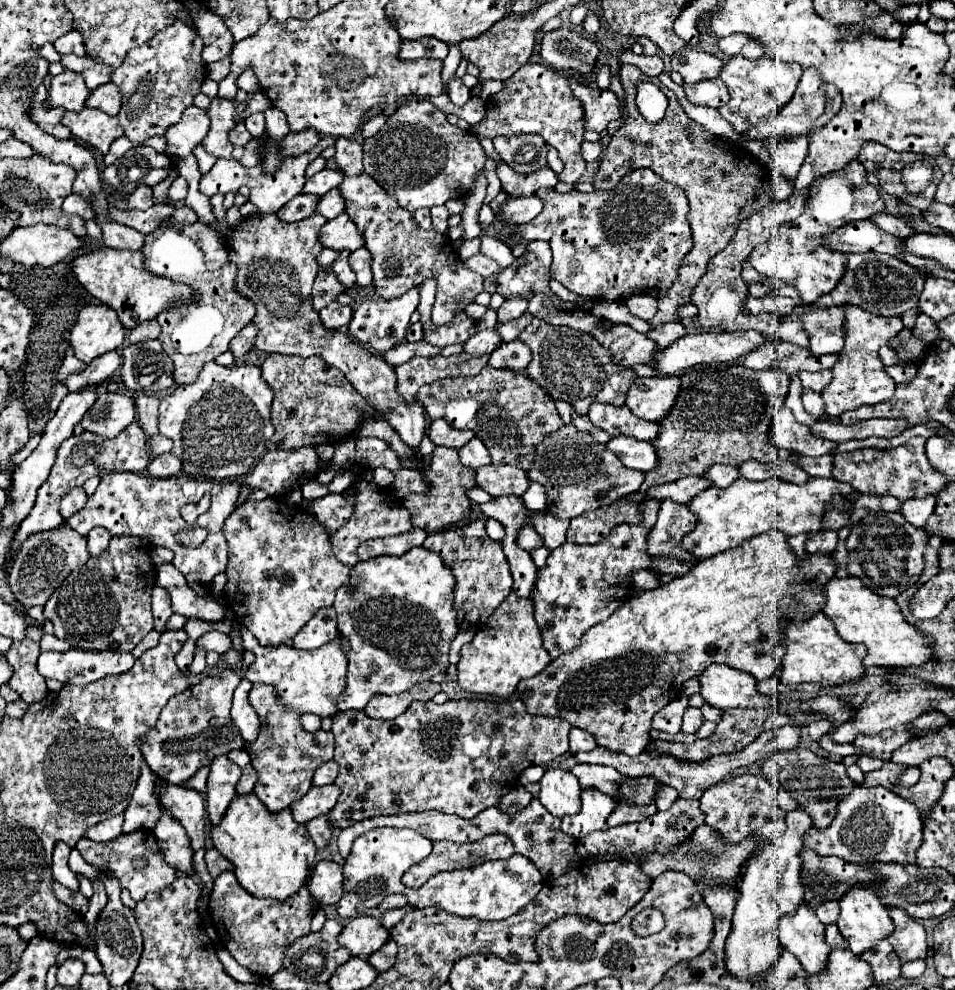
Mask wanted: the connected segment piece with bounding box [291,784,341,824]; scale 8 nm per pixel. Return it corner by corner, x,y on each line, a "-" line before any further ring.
329,784
329,786
311,786
309,792
297,800
293,806
291,806
291,812
293,812
293,818
297,822
309,822
321,814
327,814
333,804
337,802
339,798
339,788
335,784

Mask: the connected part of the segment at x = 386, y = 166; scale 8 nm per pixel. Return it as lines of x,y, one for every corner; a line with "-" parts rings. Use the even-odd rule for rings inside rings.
427,100
409,102
401,106
395,114
391,114
375,136
367,138
363,144
363,166
365,172
395,200
409,212
415,212
419,208
431,208
437,204
445,204
449,198
461,198
469,190
469,184
473,184
473,176
477,174
477,168
483,168
485,164
485,152
479,146
477,138
469,132
461,130
459,126
453,126
447,122
447,116
429,104

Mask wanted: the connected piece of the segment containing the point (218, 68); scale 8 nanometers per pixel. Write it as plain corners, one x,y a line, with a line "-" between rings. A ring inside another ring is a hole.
225,56
221,58
219,62
213,62
207,66
207,72
209,72
209,78
215,80
215,82
221,82
227,74
229,74
229,66
231,66
231,58

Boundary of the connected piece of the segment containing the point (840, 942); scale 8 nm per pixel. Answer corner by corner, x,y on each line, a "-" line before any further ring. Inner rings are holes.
829,924
829,926
825,928
825,940
827,940
829,946
843,946
843,948
847,948
845,936
841,936
841,932
837,930
835,924

